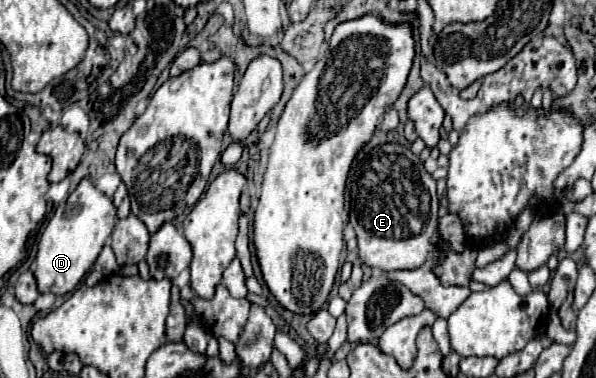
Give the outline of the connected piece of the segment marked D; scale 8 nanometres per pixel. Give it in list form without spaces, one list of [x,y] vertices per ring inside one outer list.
[[[85,177],[77,185],[77,189],[69,195],[65,205],[57,207],[55,215],[41,233],[35,259],[37,267],[33,271],[39,291],[41,293],[51,291],[55,295],[65,295],[73,291],[95,263],[97,255],[105,245],[105,239],[111,235],[115,227],[115,221],[117,221],[117,209],[113,201],[105,193],[101,193],[89,177]]]

